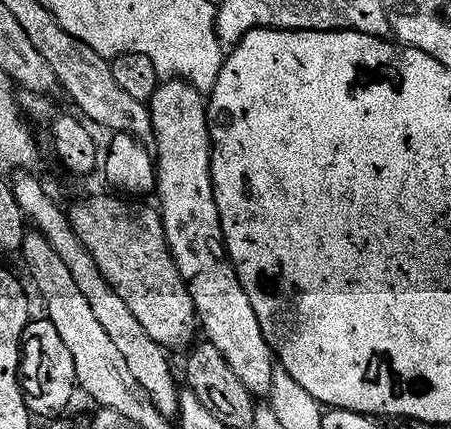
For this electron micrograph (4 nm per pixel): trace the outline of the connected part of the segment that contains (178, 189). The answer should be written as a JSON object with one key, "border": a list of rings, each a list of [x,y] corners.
{"border":[[[168,79],[156,90],[150,102],[150,108],[153,119],[153,131],[154,135],[157,137],[157,149],[154,152],[154,156],[156,159],[156,193],[158,194],[158,198],[160,197],[158,212],[161,219],[164,221],[164,230],[166,231],[166,239],[168,240],[168,250],[171,251],[172,257],[176,261],[178,271],[182,275],[182,279],[190,291],[190,299],[194,299],[196,320],[199,328],[202,330],[202,333],[208,336],[205,337],[207,344],[218,347],[218,351],[222,351],[222,359],[226,359],[226,363],[230,363],[234,375],[238,375],[238,379],[246,387],[246,391],[250,391],[253,398],[267,398],[272,392],[274,354],[272,348],[268,346],[266,339],[262,335],[262,327],[258,327],[258,315],[254,315],[254,307],[250,307],[250,295],[246,295],[246,291],[242,287],[242,283],[236,274],[236,269],[232,266],[232,261],[228,258],[228,248],[224,246],[224,232],[222,231],[222,223],[218,215],[218,203],[214,199],[214,183],[212,182],[212,140],[210,139],[210,131],[208,130],[208,107],[205,94],[198,92],[189,81]]]}

